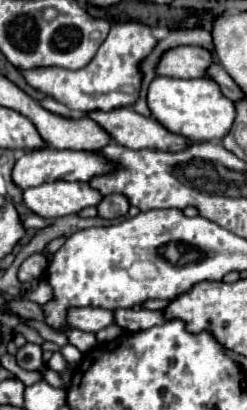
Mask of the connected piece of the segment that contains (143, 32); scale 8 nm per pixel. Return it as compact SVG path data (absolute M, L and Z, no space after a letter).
M116 23L112 25L106 41L100 45L94 59L78 71L68 71L60 67L20 71L28 85L54 97L70 111L92 113L92 111L114 111L120 107L130 107L140 95L142 71L140 63L154 51L158 39L152 35L148 25L140 23Z

